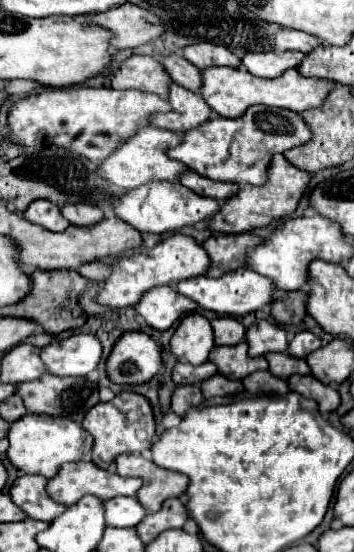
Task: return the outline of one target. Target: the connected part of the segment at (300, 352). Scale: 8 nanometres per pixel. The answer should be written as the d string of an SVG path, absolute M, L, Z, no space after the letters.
M303 330L303 332L297 332L295 338L289 342L289 348L287 352L291 356L299 356L299 358L305 358L309 352L313 352L315 348L321 348L321 340L309 332L309 330Z

